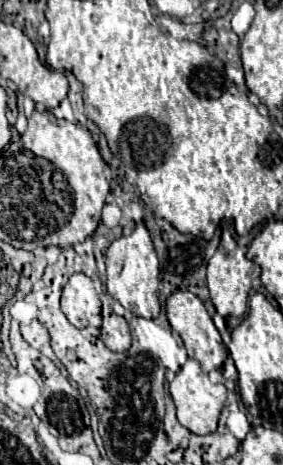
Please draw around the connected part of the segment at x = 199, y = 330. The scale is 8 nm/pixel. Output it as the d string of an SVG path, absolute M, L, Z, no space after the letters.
M177 290L177 292L173 292L167 298L165 308L167 308L167 320L169 320L171 328L181 336L181 340L183 340L183 344L187 348L189 358L195 358L205 372L221 368L225 358L227 358L227 348L223 344L223 340L219 336L219 330L215 328L211 316L207 314L203 302L195 294L191 294L191 292Z

